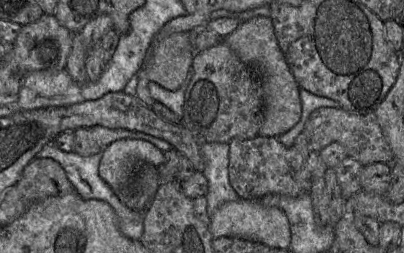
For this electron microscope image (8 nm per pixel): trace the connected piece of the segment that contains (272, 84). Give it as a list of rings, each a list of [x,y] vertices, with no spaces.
[[[257,16],[241,22],[238,28],[222,39],[245,64],[256,69],[263,90],[264,122],[259,135],[277,137],[294,127],[301,117],[301,101],[297,84],[280,49],[270,17]]]

